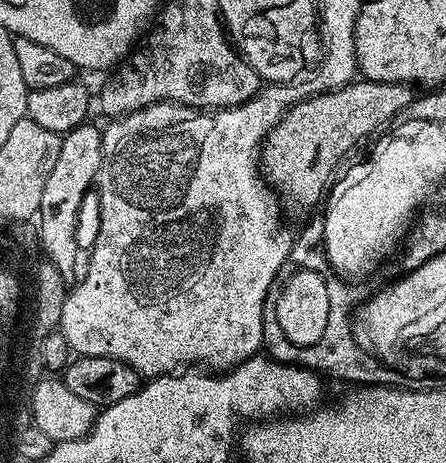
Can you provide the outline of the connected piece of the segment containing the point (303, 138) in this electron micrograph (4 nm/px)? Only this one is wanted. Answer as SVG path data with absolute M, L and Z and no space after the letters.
M366 78L356 79L342 88L317 93L298 100L271 127L261 145L261 175L284 205L311 208L324 199L339 159L358 140L370 132L378 133L386 120L394 121L398 112L406 113L413 99L409 84L394 84Z

